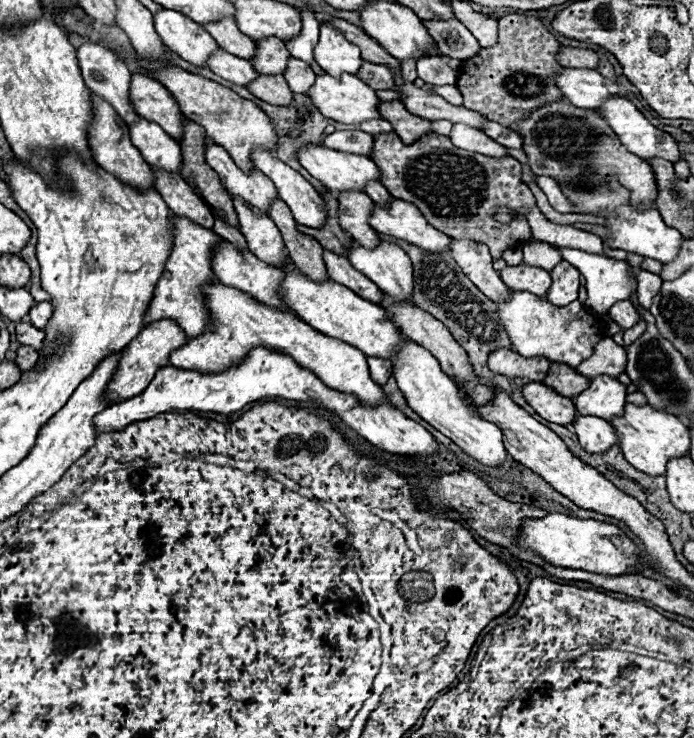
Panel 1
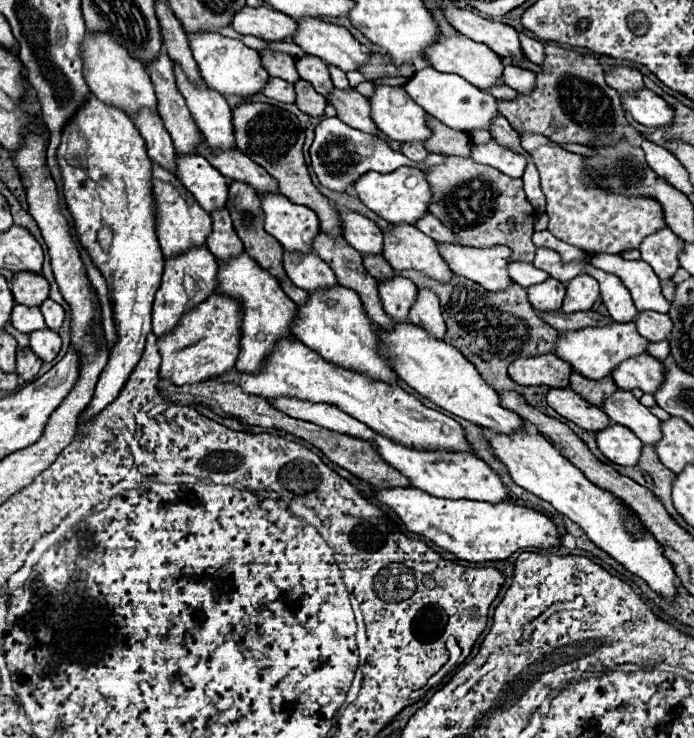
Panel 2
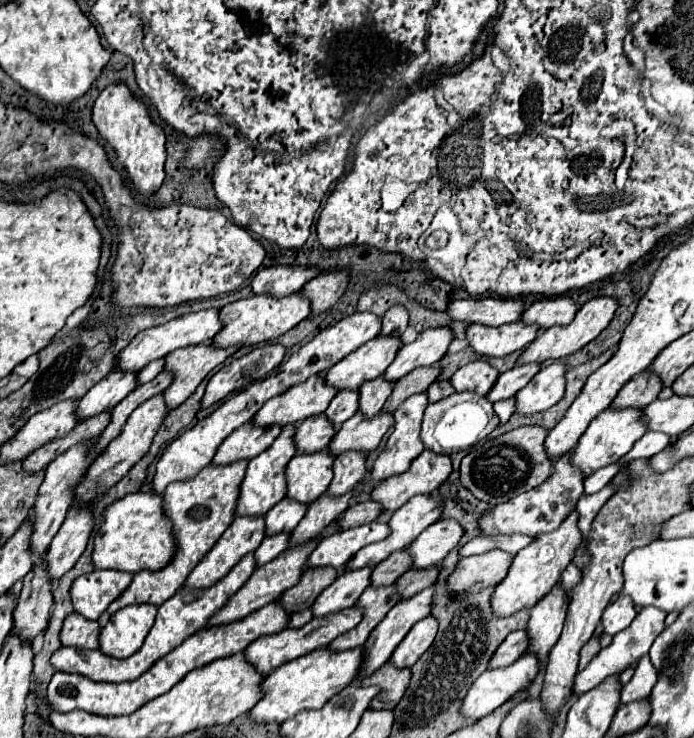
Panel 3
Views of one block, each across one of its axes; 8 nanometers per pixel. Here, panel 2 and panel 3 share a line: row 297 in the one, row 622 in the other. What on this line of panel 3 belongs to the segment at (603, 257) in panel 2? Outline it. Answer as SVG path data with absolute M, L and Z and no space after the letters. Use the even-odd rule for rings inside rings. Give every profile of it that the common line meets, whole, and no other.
M654 606L642 608L642 610L636 614L636 618L632 620L632 624L630 624L628 628L624 628L622 632L618 632L618 634L614 636L614 640L610 642L610 646L602 648L602 650L590 660L590 664L586 666L586 670L582 670L582 672L576 674L576 678L574 678L574 694L584 694L584 692L596 688L596 686L602 684L606 678L610 678L610 676L614 676L614 674L620 674L622 670L626 670L628 666L632 666L634 662L638 662L642 656L646 656L648 650L650 650L650 646L652 646L652 642L656 640L656 636L664 630L664 618L666 618L666 614L664 614L662 610L658 610L658 608L654 608Z

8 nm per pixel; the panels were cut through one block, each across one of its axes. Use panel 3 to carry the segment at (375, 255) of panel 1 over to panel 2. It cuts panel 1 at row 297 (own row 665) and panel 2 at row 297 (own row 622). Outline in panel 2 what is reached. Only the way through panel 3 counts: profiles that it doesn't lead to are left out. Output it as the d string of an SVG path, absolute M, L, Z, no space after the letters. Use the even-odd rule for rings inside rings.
M418 288L418 298L416 298L414 306L410 308L410 320L414 324L424 326L426 332L430 332L434 338L438 338L438 340L444 338L446 324L444 324L442 312L440 312L438 296L430 288Z

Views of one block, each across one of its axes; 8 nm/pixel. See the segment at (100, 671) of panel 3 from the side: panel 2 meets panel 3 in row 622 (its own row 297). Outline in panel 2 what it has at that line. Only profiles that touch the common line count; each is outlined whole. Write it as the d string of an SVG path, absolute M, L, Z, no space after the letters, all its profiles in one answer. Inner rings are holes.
M196 246L164 260L164 272L162 272L160 288L154 296L154 308L152 308L152 326L156 336L164 336L172 332L172 328L178 324L184 310L194 308L196 304L204 302L208 296L214 294L216 270L218 270L216 256L210 254L206 246Z

